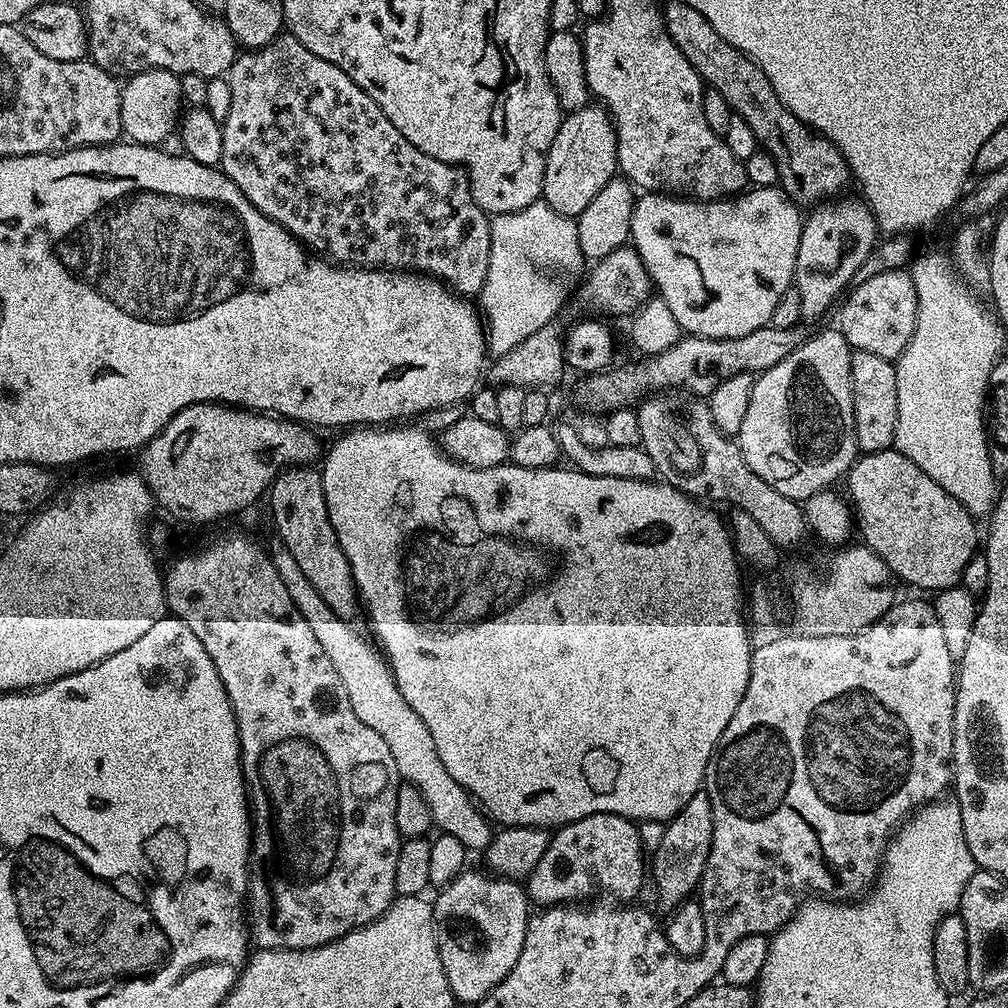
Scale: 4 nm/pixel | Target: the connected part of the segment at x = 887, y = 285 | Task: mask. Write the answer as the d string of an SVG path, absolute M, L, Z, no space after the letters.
M895 268L882 274L874 274L874 278L859 281L843 297L839 308L838 331L843 334L853 350L878 354L878 358L886 358L893 362L899 360L914 334L916 325L918 298L911 271Z

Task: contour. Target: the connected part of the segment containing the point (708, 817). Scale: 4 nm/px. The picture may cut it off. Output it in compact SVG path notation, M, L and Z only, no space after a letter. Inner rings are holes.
M703 790L696 792L694 798L690 798L690 802L686 802L682 810L678 810L673 820L664 824L662 842L658 842L650 856L650 880L651 883L652 880L656 883L656 892L668 910L684 903L699 889L700 880L706 870L715 825L710 798Z

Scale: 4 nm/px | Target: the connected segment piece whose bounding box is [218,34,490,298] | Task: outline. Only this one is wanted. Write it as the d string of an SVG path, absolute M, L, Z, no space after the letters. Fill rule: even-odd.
M281 34L264 48L244 50L237 55L226 77L230 86L230 110L222 121L222 158L218 165L221 172L246 194L246 198L262 214L278 222L301 244L313 253L323 254L340 266L363 266L365 268L387 268L389 270L415 270L437 280L444 281L453 292L465 297L475 297L486 282L486 270L490 266L490 216L474 202L468 174L463 167L447 164L410 143L397 130L394 122L386 118L384 111L376 105L356 83L338 66L318 58L302 42L290 34Z

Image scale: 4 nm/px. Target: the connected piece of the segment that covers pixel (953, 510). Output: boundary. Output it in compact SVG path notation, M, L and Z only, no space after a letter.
M895 447L881 452L869 452L861 455L846 473L848 480L847 499L854 513L854 524L858 529L859 539L887 564L897 581L905 580L916 588L943 590L957 587L964 579L964 571L973 556L977 555L976 524L977 521L963 506L930 474L926 474L906 454L897 452Z

